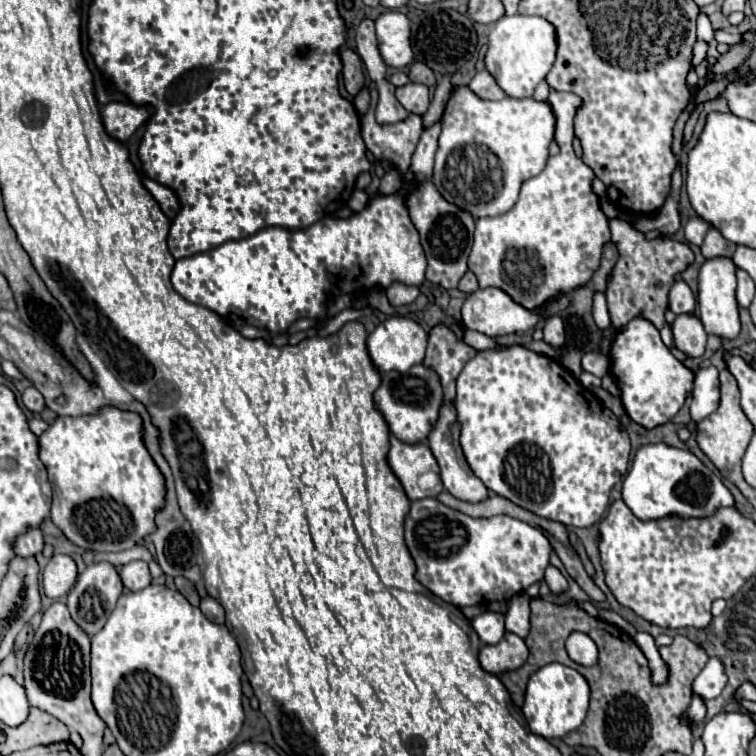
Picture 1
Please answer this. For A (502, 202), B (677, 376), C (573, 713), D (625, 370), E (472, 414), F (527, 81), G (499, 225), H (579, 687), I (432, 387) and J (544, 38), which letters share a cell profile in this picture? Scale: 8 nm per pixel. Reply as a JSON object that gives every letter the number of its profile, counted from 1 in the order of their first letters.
{"A":1,"B":2,"C":3,"D":2,"E":4,"F":5,"G":6,"H":3,"I":7,"J":5}

